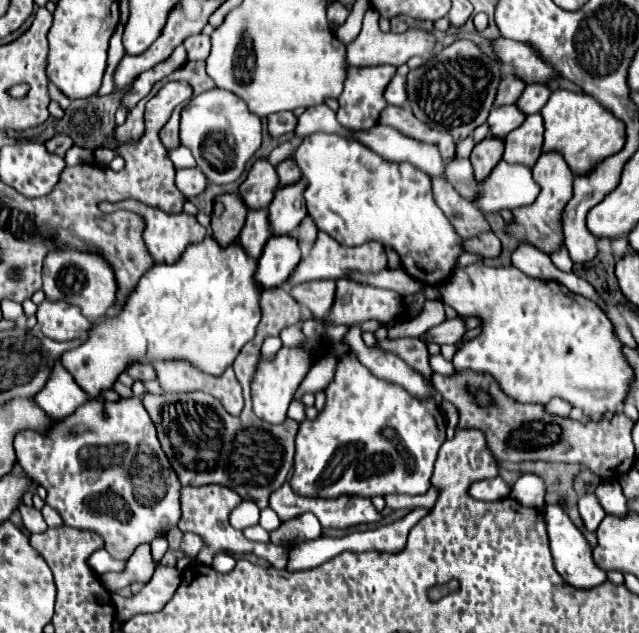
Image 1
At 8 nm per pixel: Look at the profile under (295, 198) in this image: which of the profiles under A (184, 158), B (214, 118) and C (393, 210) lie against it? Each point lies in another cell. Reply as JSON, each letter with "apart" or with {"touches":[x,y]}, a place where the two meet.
{"A":"apart","B":"apart","C":{"touches":[303,194]}}

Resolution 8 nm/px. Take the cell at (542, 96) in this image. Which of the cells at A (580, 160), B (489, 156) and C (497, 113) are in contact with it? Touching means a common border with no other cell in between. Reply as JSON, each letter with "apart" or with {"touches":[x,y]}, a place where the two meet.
{"A":{"touches":[547,100]},"B":"apart","C":{"touches":[520,108]}}

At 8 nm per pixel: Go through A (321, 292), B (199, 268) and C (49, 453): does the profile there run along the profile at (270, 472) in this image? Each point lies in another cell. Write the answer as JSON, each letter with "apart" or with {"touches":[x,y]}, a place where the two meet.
{"A":{"touches":[295,298]},"B":{"touches":[256,327]},"C":{"touches":[160,443]}}

